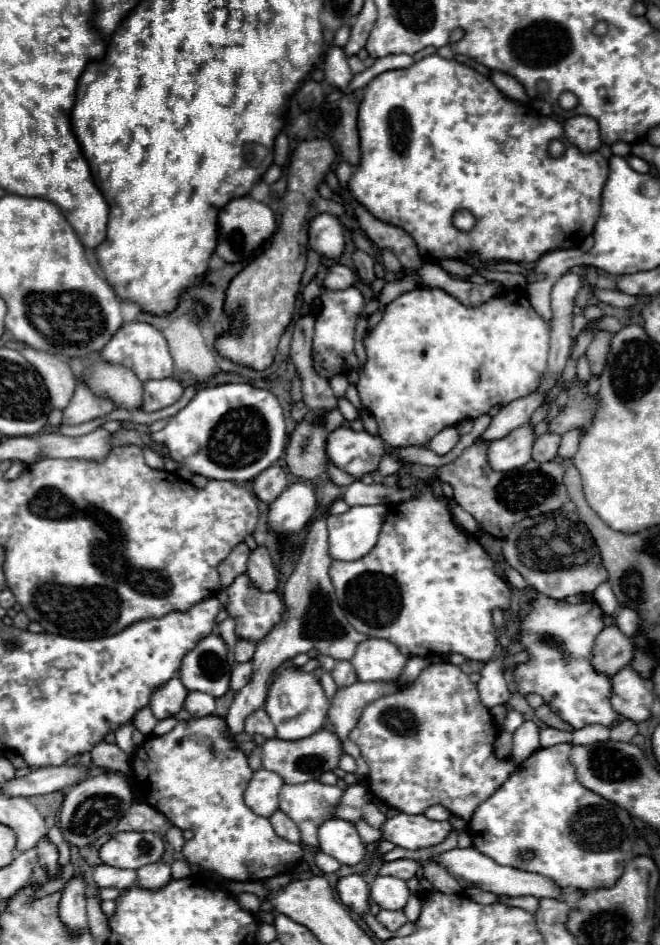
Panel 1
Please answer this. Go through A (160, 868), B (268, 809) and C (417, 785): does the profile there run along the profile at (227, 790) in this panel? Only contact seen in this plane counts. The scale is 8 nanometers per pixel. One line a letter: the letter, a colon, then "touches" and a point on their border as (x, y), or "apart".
A: apart
B: touches (246, 804)
C: apart

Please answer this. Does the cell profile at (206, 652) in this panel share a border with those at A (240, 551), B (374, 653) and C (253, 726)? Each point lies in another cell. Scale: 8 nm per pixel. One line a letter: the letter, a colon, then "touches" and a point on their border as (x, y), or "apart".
A: apart
B: apart
C: apart

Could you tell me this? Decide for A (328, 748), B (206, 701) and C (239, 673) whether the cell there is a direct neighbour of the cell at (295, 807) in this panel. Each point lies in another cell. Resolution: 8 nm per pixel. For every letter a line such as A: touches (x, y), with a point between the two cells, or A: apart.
A: touches (301, 782)
B: apart
C: apart

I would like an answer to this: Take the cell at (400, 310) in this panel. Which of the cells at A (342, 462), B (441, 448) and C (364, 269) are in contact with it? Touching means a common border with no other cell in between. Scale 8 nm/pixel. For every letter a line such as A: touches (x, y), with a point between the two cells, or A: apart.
A: touches (384, 441)
B: touches (439, 432)
C: apart

